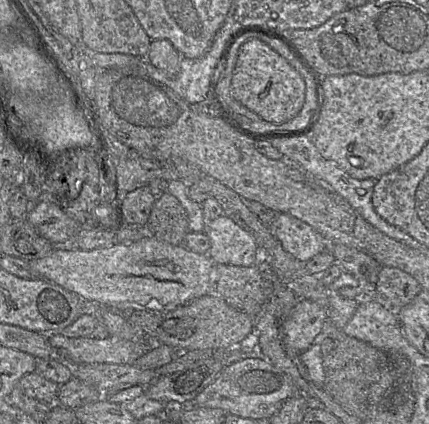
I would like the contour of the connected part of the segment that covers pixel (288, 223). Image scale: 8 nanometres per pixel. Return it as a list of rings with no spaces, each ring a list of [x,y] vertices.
[[[288,213],[277,214],[273,232],[284,250],[304,263],[328,248],[328,243],[317,231]]]

